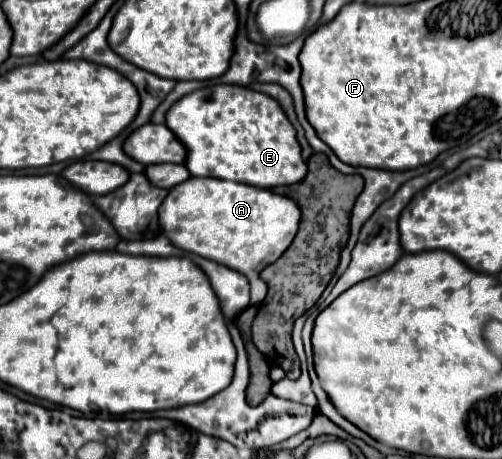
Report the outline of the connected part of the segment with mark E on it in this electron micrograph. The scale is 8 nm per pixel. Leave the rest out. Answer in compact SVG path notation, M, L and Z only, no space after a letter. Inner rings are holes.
M212 85L182 97L166 115L166 125L188 149L186 169L192 177L216 177L270 189L306 177L302 147L284 109L270 95L240 85Z

